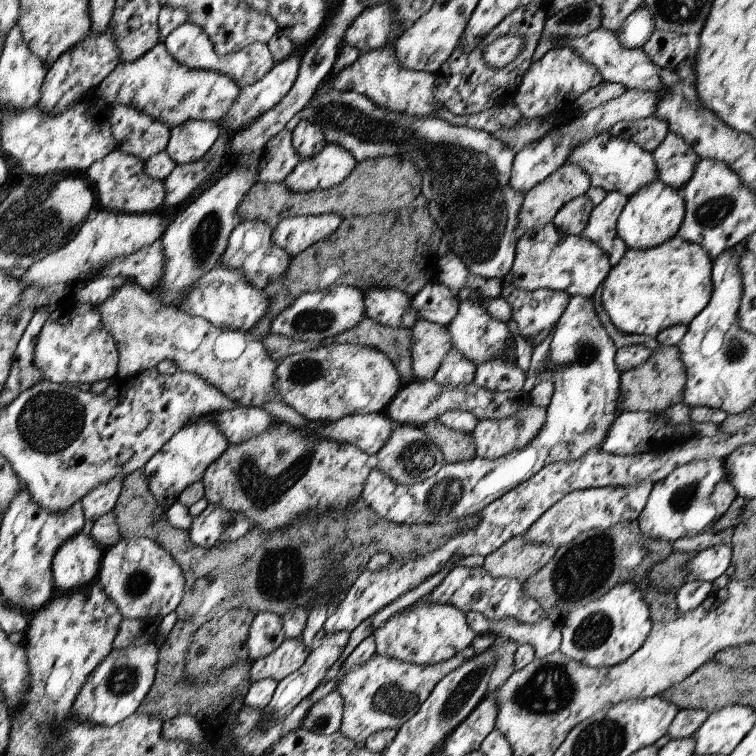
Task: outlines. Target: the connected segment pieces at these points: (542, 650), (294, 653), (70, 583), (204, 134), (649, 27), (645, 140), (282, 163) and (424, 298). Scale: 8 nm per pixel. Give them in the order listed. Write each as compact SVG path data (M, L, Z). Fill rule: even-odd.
M468 612L466 622L476 633L491 633L500 639L507 639L521 644L530 644L534 648L534 658L544 658L558 651L561 647L561 629L557 622L547 616L536 624L520 624L514 618L488 620L480 612Z
M288 638L271 655L251 662L251 682L266 679L282 682L288 675L303 666L308 654L302 638Z
M80 532L60 548L53 566L58 592L72 592L96 581L103 564L100 547L90 535Z
M188 120L178 128L171 128L166 154L180 166L198 162L208 154L220 133L218 121Z
M642 3L636 12L628 16L617 35L622 46L640 48L648 42L655 29L654 17L645 3Z
M653 114L645 119L616 123L609 133L616 138L635 142L640 148L654 152L668 134L668 124Z
M284 129L266 142L259 168L260 181L284 183L287 176L302 160L296 148L292 146L292 134L290 130Z
M436 281L428 283L412 297L412 308L420 312L420 319L447 327L456 316L460 302L457 295L446 285Z

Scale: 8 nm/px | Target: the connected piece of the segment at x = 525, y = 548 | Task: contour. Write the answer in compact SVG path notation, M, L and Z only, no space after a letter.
M524 534L510 538L506 544L484 557L482 570L492 578L516 578L526 582L533 574L542 570L556 554L555 546L528 544Z

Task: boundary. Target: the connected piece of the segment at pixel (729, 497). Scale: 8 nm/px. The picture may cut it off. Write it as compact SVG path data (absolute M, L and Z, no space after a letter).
M706 458L680 465L666 478L653 484L646 506L638 518L640 530L647 537L671 544L712 530L738 496L728 480L724 459Z

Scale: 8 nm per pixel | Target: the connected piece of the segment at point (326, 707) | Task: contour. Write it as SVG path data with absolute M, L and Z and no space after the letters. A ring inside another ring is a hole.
M330 692L326 698L318 700L308 716L304 718L304 728L322 735L340 731L344 712L344 700L339 692Z

